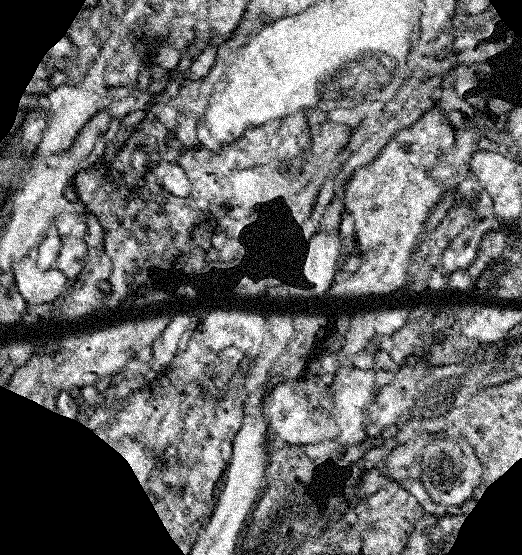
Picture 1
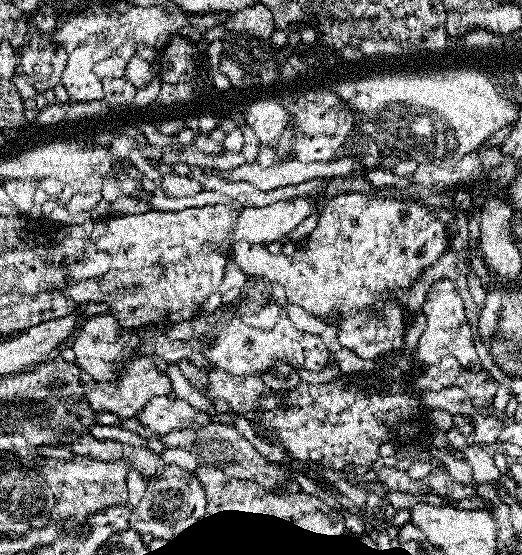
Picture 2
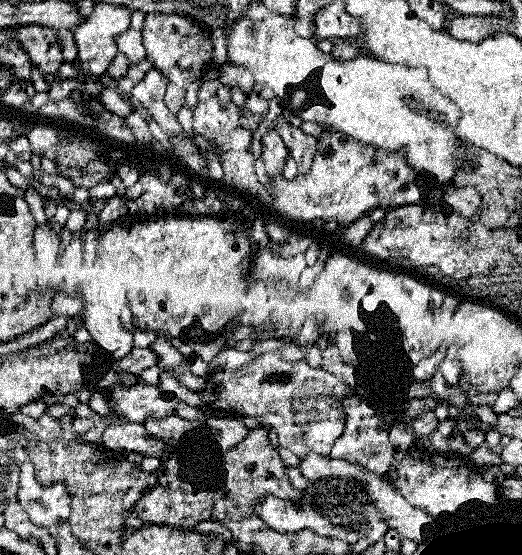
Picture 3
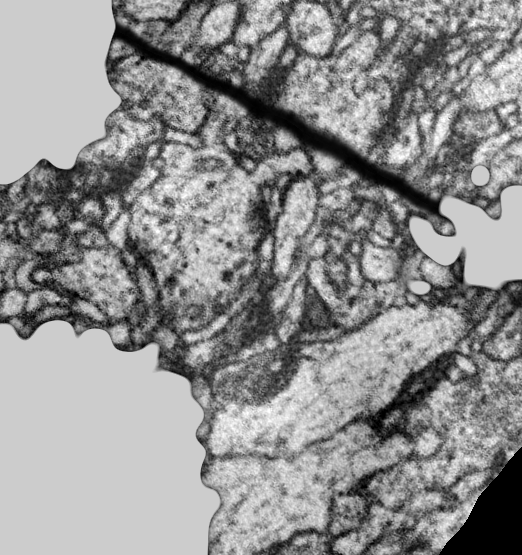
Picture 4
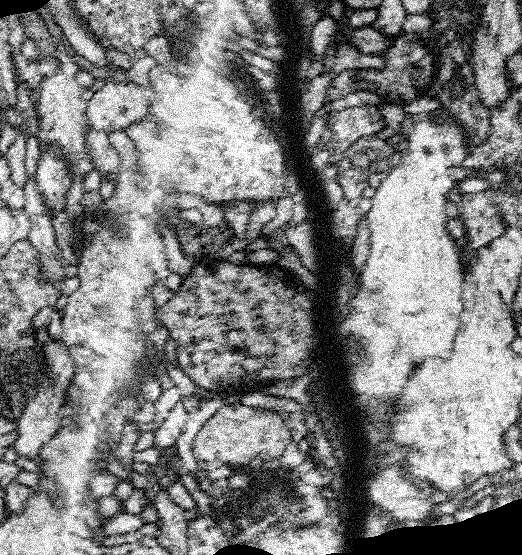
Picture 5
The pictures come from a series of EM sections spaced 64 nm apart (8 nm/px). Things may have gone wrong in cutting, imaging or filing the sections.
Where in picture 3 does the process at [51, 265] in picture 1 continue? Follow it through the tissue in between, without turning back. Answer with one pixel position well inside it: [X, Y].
[130, 43]

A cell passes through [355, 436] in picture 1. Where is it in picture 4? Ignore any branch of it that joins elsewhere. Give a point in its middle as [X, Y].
[264, 6]

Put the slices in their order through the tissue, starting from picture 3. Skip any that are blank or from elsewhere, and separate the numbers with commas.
3, 5, 4, 2, 1

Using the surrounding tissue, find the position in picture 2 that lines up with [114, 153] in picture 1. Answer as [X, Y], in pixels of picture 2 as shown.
[219, 50]

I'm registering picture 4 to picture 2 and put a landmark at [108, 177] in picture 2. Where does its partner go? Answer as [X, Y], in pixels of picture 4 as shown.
[417, 142]

